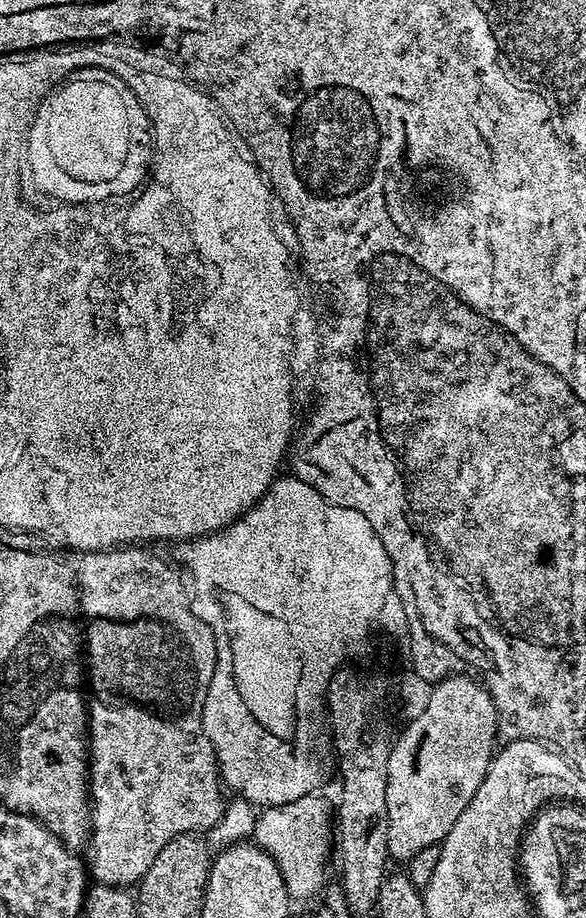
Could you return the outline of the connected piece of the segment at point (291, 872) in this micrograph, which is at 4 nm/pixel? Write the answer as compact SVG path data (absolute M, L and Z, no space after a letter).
M312 793L282 806L265 808L257 815L252 840L272 857L293 901L317 897L328 882L325 862L334 844L333 803Z

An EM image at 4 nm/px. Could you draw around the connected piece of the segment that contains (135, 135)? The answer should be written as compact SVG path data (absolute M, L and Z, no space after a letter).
M79 68L69 73L69 79L58 84L41 102L35 118L32 119L29 136L25 148L26 166L35 184L53 201L68 204L103 203L108 198L124 196L130 192L135 193L144 182L148 162L148 131L147 123L150 121L144 105L141 103L135 89L128 88L117 75L105 68Z

